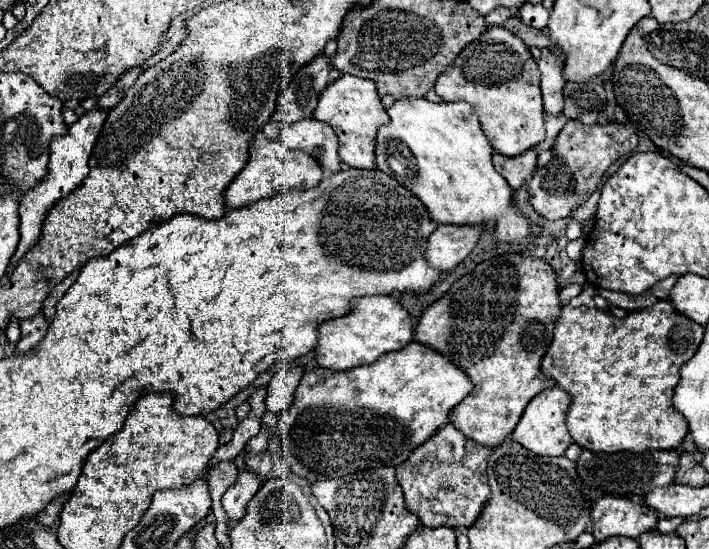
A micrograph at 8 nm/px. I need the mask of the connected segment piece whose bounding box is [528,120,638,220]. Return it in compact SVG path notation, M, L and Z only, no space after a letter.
M568 120L556 138L556 156L544 168L536 170L528 184L532 208L546 220L560 220L572 216L572 210L580 208L590 198L590 194L602 184L604 172L620 156L634 152L636 146L636 132L622 122L610 122L606 126L584 126L576 120Z

